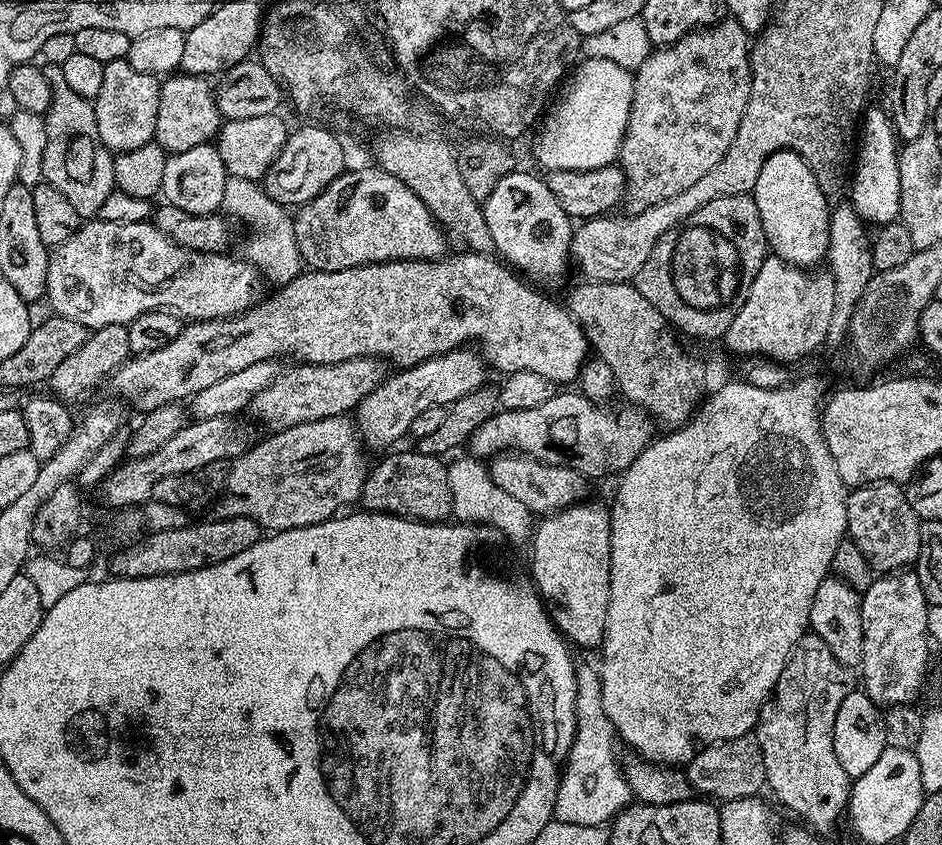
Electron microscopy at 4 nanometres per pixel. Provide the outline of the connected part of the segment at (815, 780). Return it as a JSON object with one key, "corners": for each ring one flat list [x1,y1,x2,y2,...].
{"corners":[[814,634,805,636,796,643,782,674,778,678,775,690,767,704,760,712,760,722,754,729,756,741,764,755,764,778,767,787,799,818,805,825,813,829,828,828,836,819,845,815,848,806,850,778,846,770,838,763,838,754,834,754,832,727,838,714,838,706,842,706,842,698,854,690,853,673,834,654,830,654,830,646,822,642]]}

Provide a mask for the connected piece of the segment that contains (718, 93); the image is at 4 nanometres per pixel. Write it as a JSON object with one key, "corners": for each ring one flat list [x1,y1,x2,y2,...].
{"corners":[[717,19,705,27,696,29,695,32,686,34,678,42,674,42,671,48,653,50,646,58,646,62,642,62,642,66,635,69,632,85,634,86,634,98,626,134,620,147,618,166,624,172,627,199,629,201,632,199,636,203,635,207,642,209,658,202,666,202,666,198,674,198,674,194,682,194,682,190,690,190,690,186,694,186,694,182,698,182,698,178,703,178,713,166,718,166,718,162,722,162,722,154,726,154,726,150,730,150,730,142,734,142,734,134,738,134,738,122,742,122,742,114,746,110,746,102,750,98,750,86,752,85,750,33,737,20]]}

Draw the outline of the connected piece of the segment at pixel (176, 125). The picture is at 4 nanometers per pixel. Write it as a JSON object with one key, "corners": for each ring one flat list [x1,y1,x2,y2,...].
{"corners":[[172,74,161,83,155,143,171,154,215,141,222,117,216,105,213,85,205,77]]}

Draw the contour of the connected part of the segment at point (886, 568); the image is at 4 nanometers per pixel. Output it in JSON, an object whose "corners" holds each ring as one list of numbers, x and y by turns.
{"corners":[[893,480,851,489,846,506,846,522,847,539,852,540,862,554,866,554,866,562,870,562,873,573,891,574,915,565,922,521,910,506,907,491]]}

